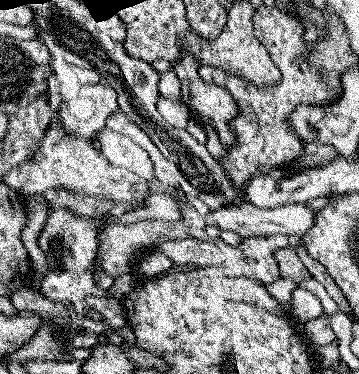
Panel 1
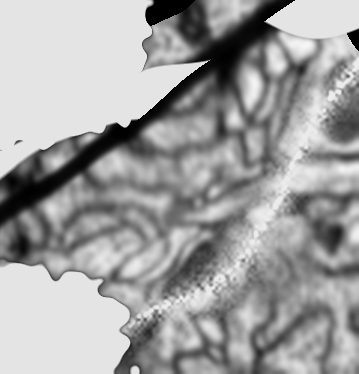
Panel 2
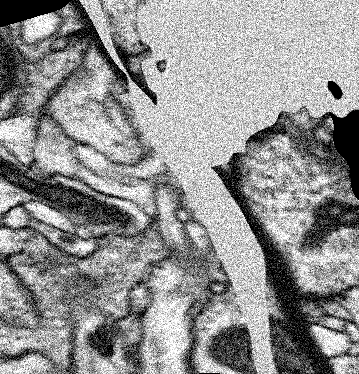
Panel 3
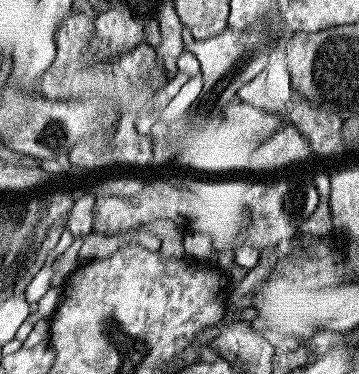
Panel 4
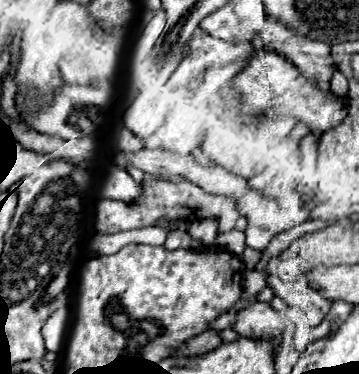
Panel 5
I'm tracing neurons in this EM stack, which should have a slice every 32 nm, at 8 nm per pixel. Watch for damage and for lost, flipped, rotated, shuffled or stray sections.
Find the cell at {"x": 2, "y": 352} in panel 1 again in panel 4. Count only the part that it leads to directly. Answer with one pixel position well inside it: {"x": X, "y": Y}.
{"x": 343, "y": 309}

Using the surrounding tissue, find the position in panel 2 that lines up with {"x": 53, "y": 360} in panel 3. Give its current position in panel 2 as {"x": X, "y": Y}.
{"x": 358, "y": 297}

